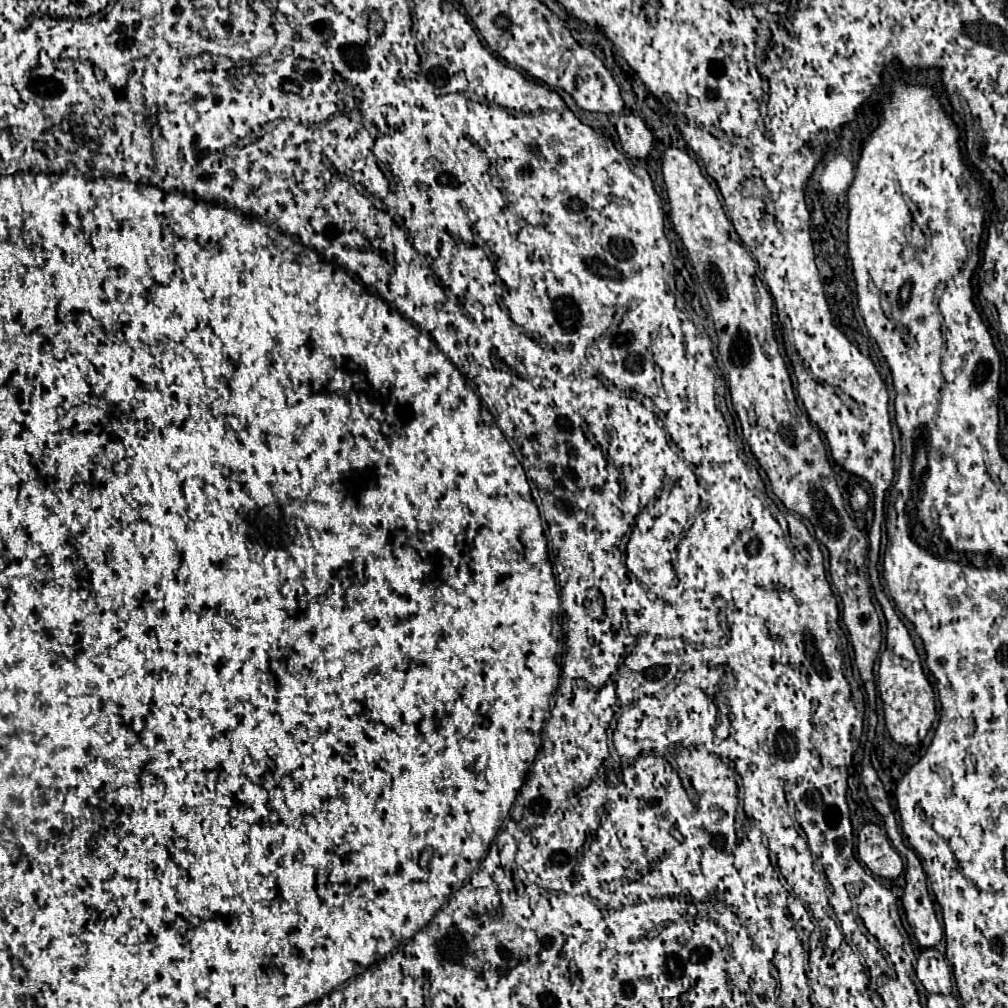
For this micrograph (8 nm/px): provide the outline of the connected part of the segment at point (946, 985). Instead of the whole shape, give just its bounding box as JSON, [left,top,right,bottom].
[916,948,952,994]

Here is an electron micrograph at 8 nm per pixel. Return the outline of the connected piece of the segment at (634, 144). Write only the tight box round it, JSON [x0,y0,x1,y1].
[616,114,654,160]

